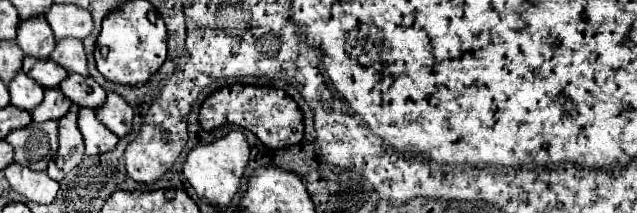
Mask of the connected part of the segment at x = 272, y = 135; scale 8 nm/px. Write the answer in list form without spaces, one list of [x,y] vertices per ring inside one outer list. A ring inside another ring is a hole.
[[[231,84],[215,90],[201,106],[199,122],[205,130],[213,130],[227,124],[237,124],[253,132],[267,148],[279,150],[293,144],[299,144],[303,138],[303,112],[297,102],[279,88],[269,86],[245,86]]]

